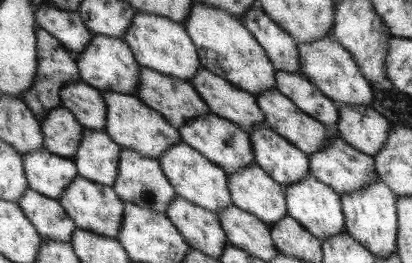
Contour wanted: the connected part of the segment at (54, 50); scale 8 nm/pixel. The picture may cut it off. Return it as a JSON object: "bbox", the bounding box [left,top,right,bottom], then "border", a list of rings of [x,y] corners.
{"bbox":[19,29,79,122],"border":[[[35,29],[36,39],[36,71],[32,86],[24,91],[19,99],[29,108],[32,117],[39,122],[47,113],[56,107],[62,106],[59,92],[60,89],[71,82],[79,81],[78,69],[75,60],[72,59],[68,51],[60,46],[55,37],[47,34],[43,29]]]}

